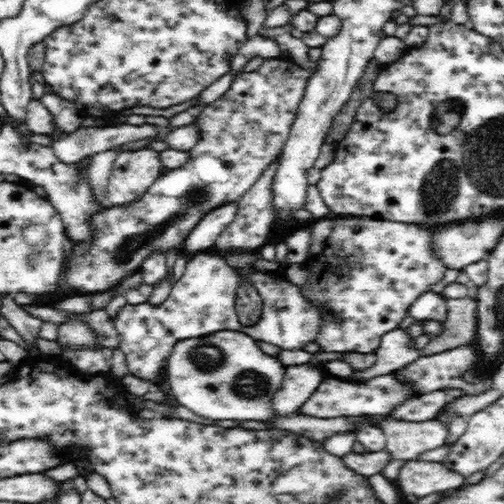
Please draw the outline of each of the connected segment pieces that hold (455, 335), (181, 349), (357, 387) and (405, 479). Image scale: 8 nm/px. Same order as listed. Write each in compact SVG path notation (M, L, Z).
M470 297L464 298L446 298L446 314L445 327L443 333L438 338L432 338L422 349L423 354L441 353L457 346L471 344L474 334L476 334L476 299Z
M218 331L206 336L179 340L167 360L169 386L178 404L186 406L198 416L212 420L267 421L276 414L270 406L270 396L284 382L286 367L280 361L260 350L256 341L243 332Z
M394 373L376 376L376 378L368 380L366 384L352 384L346 380L342 382L342 380L330 378L318 386L318 390L310 396L310 400L306 404L302 404L300 412L296 413L314 416L314 419L331 419L334 416L364 416L364 414L387 416L396 406L400 406L402 402L406 402L412 396L418 396L418 393L412 391L409 382L401 382Z
M420 459L406 460L399 470L396 485L404 494L414 494L418 498L456 489L464 484L464 475L452 471L441 462L426 462Z

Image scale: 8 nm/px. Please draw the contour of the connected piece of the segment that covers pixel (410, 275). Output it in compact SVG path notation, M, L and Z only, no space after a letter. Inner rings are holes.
M352 215L339 216L338 219L332 234L325 241L324 249L306 260L309 277L305 286L299 289L307 300L311 300L311 304L323 312L322 327L315 336L322 352L372 354L380 346L380 337L400 326L412 302L430 288L432 290L444 278L447 268L432 254L430 227Z

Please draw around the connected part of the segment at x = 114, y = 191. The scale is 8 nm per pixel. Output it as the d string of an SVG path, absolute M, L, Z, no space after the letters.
M153 149L119 150L108 181L107 200L111 206L134 203L164 170L159 152Z

